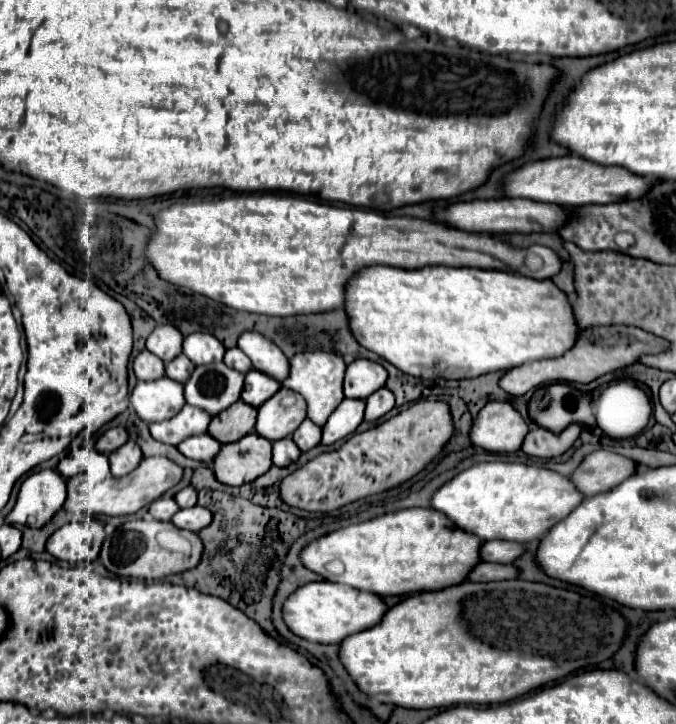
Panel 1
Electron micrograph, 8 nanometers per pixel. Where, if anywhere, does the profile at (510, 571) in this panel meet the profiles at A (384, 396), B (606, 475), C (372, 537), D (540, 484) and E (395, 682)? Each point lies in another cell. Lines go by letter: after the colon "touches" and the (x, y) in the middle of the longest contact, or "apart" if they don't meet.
A: apart
B: apart
C: touches (470, 570)
D: apart
E: touches (489, 581)

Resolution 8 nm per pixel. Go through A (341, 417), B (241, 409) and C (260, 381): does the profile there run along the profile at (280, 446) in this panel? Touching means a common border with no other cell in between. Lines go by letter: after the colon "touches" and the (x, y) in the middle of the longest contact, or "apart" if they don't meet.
A: apart
B: apart
C: apart

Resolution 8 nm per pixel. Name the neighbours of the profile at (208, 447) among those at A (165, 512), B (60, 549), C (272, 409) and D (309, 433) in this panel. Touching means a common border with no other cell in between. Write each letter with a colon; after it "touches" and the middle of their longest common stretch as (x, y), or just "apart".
A: apart
B: apart
C: apart
D: apart

